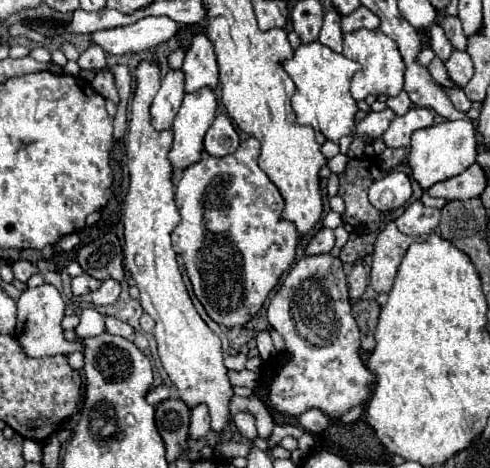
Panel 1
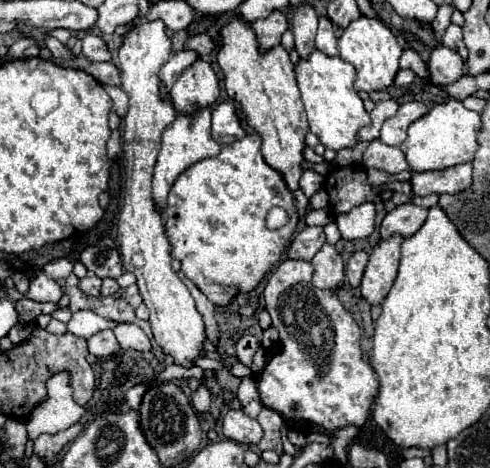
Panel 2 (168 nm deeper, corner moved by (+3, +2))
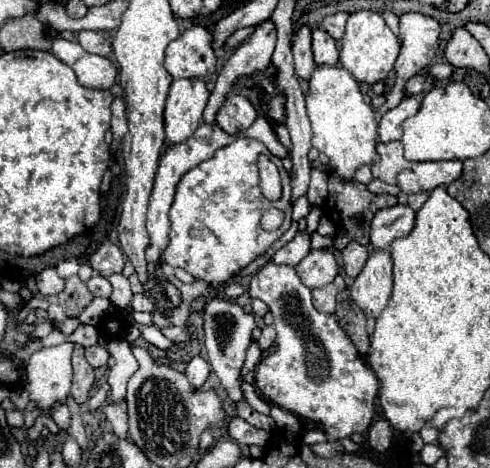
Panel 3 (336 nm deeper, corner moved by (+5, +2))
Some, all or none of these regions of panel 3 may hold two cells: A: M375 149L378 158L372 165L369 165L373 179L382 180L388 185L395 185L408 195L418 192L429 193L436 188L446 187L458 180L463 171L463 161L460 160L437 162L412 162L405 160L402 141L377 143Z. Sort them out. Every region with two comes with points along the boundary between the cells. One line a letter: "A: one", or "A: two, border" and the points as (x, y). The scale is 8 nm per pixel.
A: one

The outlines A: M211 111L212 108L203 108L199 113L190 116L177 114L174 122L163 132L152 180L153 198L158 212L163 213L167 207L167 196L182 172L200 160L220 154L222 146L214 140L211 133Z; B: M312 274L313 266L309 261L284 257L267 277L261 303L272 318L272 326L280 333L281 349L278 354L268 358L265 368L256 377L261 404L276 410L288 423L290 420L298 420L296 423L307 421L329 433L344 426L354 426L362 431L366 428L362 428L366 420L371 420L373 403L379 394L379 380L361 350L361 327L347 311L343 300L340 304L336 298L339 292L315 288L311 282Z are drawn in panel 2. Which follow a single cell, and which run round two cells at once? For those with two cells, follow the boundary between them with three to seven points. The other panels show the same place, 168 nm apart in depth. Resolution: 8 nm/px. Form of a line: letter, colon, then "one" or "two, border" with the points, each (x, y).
A: one
B: one

